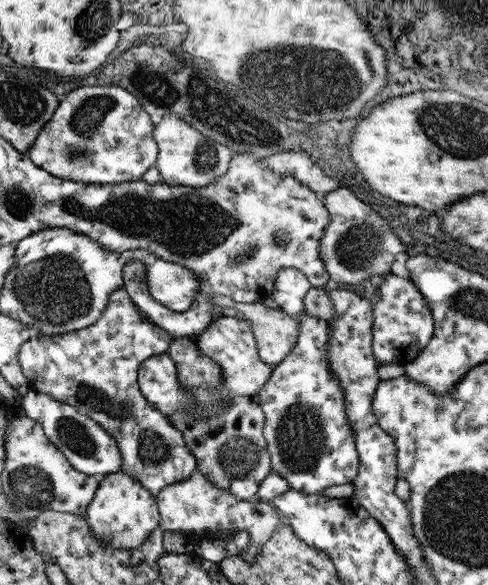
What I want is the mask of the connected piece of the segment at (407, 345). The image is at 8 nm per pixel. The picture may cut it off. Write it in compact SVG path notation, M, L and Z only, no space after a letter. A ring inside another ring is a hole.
M394 274L384 276L384 281L372 298L374 321L372 321L372 352L378 363L397 361L410 362L431 340L434 332L434 320L428 302L411 279Z

